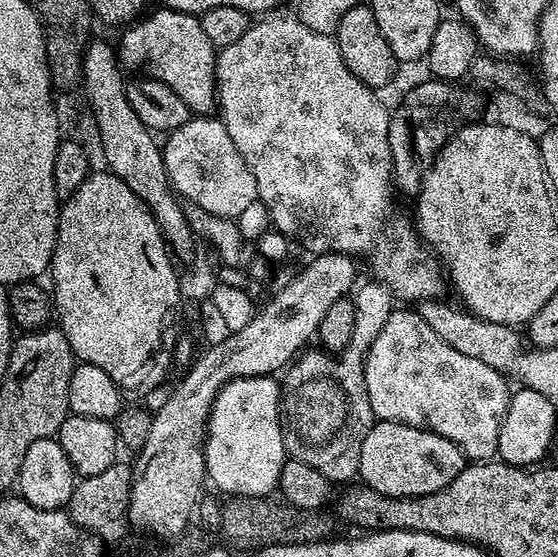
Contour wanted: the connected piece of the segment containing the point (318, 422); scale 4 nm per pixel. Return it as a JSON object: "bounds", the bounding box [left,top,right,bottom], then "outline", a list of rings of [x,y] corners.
{"bounds":[280,280,396,484],"outline":[[[377,280],[369,281],[363,281],[352,294],[356,303],[356,332],[350,347],[337,356],[321,348],[307,349],[285,371],[286,379],[280,382],[287,455],[316,468],[334,484],[349,483],[358,473],[360,444],[364,444],[364,436],[368,436],[376,421],[364,384],[365,353],[396,308],[389,287]]]}

